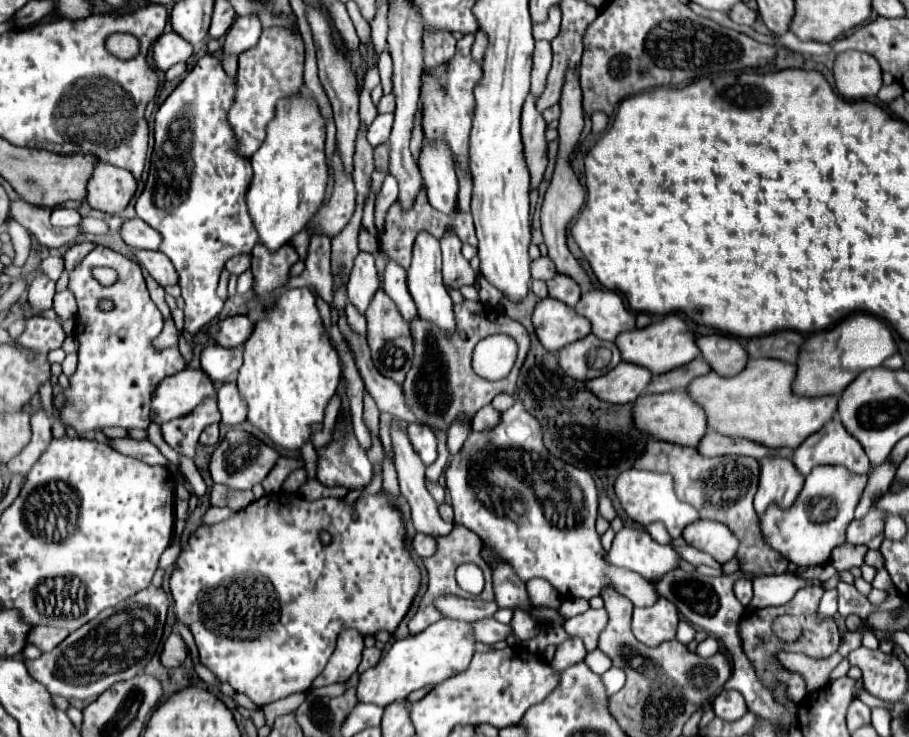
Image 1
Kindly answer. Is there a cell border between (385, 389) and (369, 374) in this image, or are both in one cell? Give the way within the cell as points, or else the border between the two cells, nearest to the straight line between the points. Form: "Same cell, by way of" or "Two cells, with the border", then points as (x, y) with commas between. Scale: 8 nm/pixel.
Same cell, by way of (375, 387)

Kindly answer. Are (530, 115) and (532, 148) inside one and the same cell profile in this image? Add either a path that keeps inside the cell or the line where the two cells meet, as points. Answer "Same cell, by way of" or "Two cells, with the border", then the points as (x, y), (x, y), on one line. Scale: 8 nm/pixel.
Same cell, by way of (529, 144)

